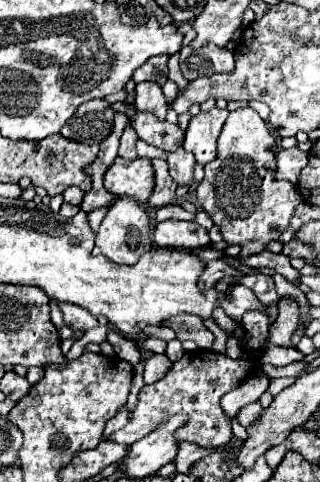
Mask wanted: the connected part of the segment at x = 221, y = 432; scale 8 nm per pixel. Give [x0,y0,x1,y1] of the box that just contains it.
[110,301,278,449]

